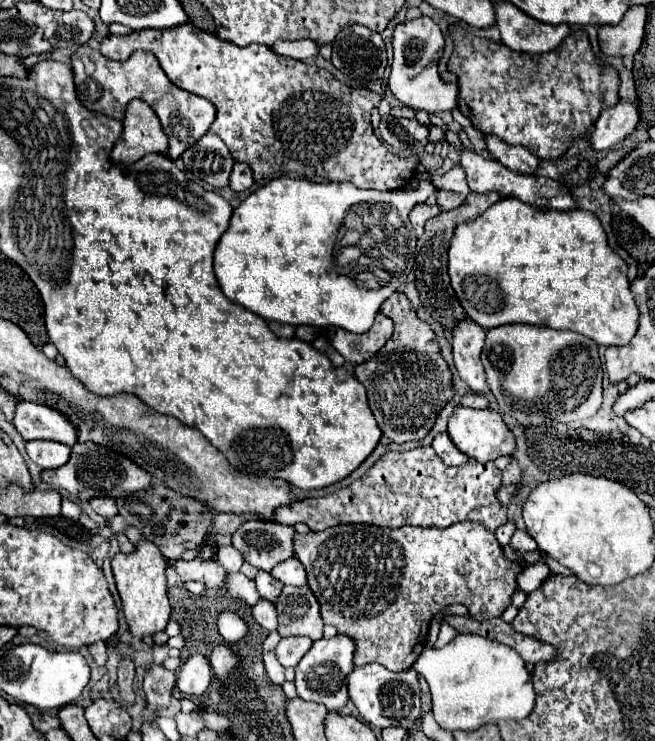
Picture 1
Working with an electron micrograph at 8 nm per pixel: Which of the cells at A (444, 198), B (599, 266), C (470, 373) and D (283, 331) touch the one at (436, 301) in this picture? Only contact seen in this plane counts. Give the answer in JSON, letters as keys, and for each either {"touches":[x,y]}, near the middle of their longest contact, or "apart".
{"A":{"touches":[454,208]},"B":{"touches":[447,256]},"C":{"touches":[455,326]},"D":"apart"}

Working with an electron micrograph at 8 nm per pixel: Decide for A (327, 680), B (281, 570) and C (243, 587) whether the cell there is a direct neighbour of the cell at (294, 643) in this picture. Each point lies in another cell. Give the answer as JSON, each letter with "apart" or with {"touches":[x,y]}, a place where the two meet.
{"A":{"touches":[304,654]},"B":"apart","C":"apart"}

